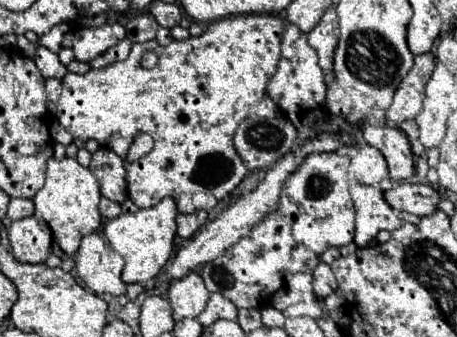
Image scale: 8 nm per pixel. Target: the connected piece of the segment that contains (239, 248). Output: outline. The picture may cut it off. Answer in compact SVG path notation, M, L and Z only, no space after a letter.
M280 213L268 215L258 223L252 233L232 245L222 257L200 267L200 277L204 279L210 291L226 295L236 307L256 307L262 309L270 305L272 295L284 287L284 279L292 271L312 271L318 265L320 257L310 249L304 249L288 229L288 223Z

